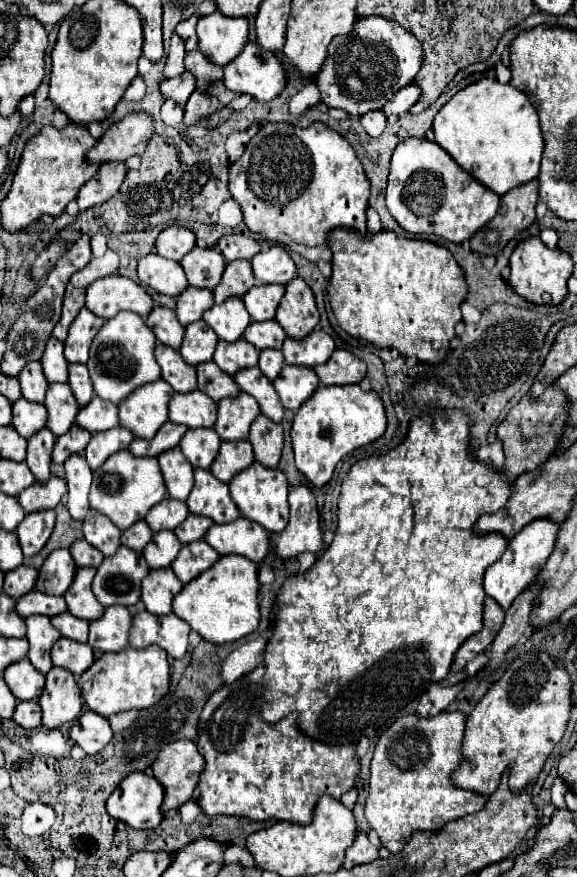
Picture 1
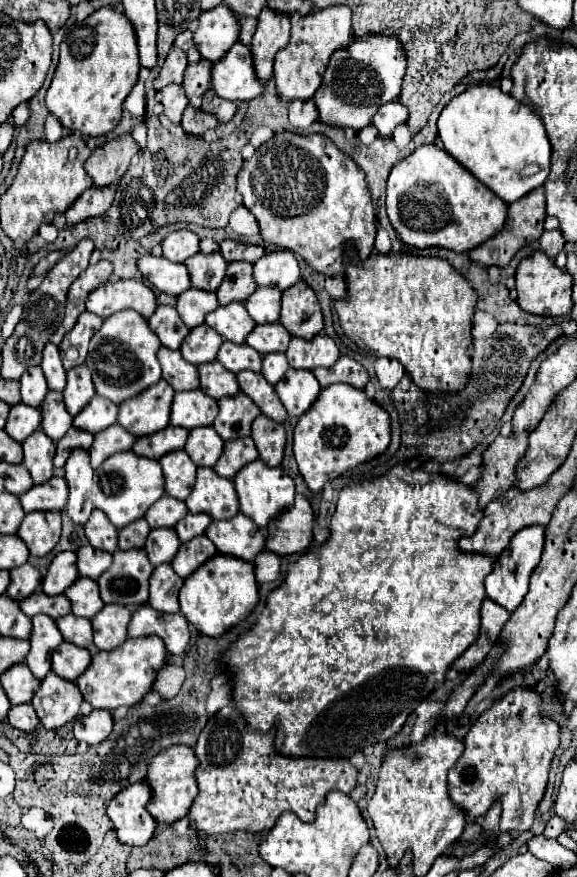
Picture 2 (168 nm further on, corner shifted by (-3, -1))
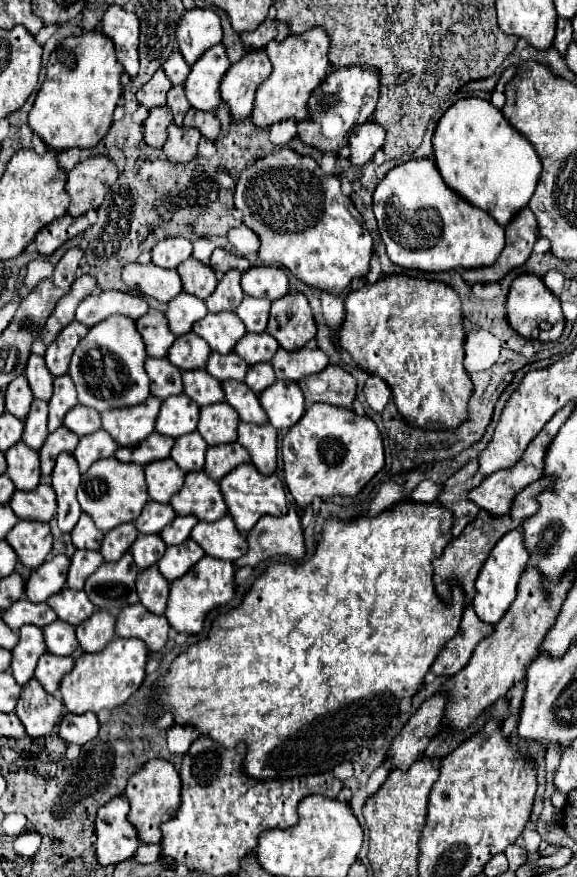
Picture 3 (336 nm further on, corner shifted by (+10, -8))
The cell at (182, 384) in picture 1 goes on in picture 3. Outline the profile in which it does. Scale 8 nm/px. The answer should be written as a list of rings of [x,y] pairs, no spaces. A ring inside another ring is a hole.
[[[149,357],[145,361],[145,371],[151,379],[151,393],[157,399],[167,399],[171,395],[179,395],[183,391],[181,385],[181,371],[169,363],[169,359],[153,359]]]

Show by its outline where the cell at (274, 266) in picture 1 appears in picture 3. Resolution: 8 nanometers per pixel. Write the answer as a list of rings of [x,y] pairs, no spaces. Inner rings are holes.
[[[251,267],[243,273],[241,283],[249,297],[263,297],[269,301],[277,301],[289,291],[285,271],[277,267]]]

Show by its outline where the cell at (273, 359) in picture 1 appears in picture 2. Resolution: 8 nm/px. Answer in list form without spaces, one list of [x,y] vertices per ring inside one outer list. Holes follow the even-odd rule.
[[[266,354],[262,362],[262,376],[270,382],[276,384],[288,370],[288,360],[284,354]]]

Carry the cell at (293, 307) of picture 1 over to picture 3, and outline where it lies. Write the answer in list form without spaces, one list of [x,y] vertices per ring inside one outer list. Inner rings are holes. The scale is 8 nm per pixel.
[[[293,291],[277,299],[271,307],[267,333],[271,333],[287,351],[305,347],[307,341],[311,341],[317,333],[317,325],[307,297]]]

